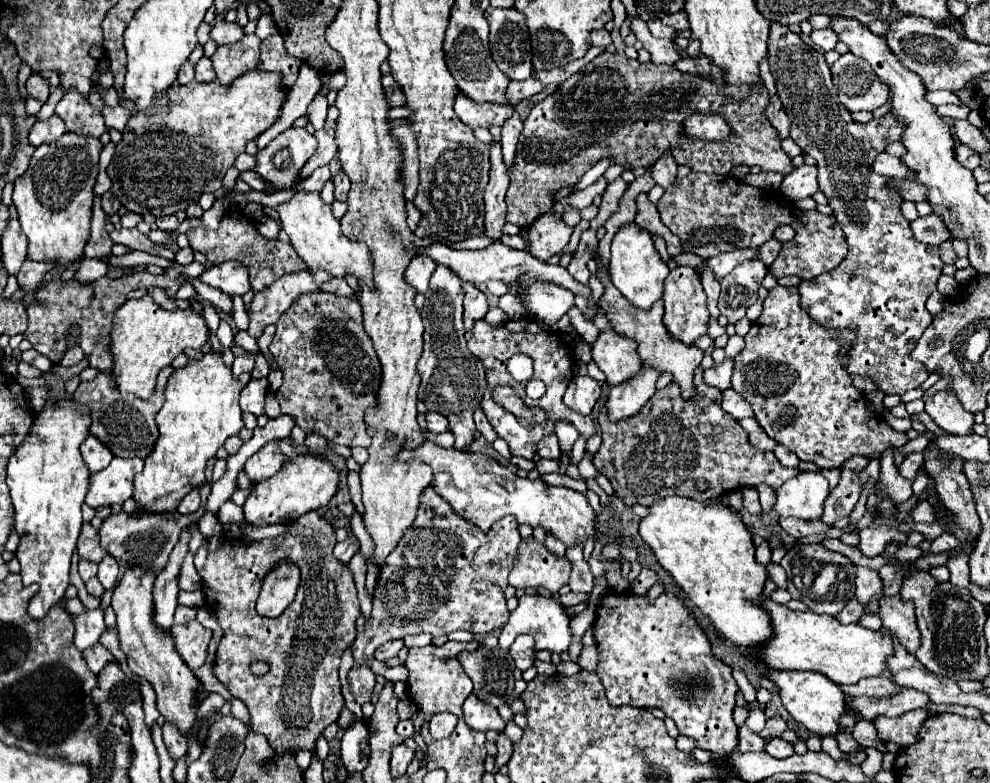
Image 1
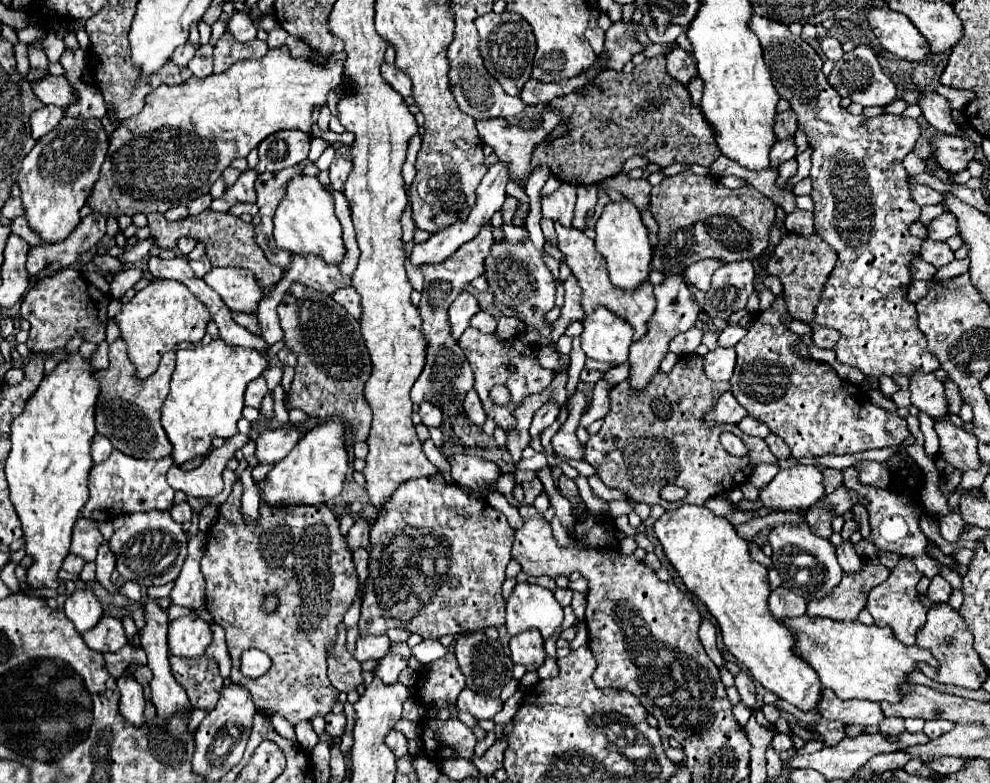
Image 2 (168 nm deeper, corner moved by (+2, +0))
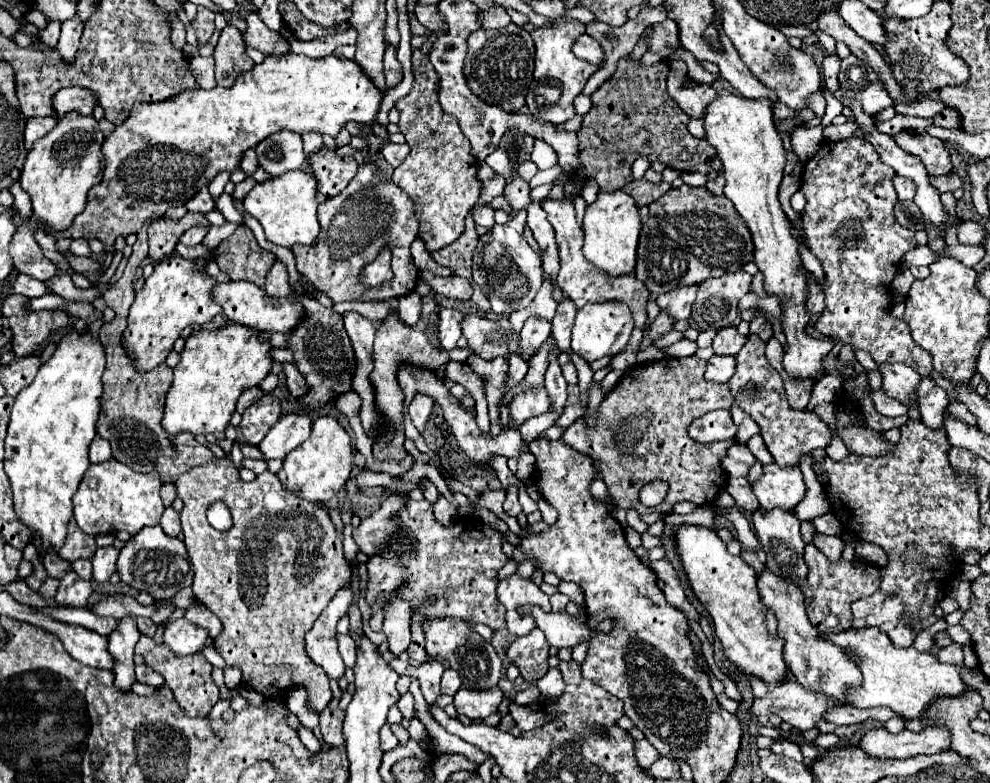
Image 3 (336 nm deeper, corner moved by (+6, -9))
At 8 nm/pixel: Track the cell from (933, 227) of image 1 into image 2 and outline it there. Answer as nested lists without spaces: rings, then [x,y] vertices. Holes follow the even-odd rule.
[[[947,211],[941,217],[937,217],[935,221],[931,221],[931,225],[927,227],[927,231],[929,231],[929,239],[933,239],[933,241],[947,241],[949,237],[953,237],[953,235],[959,233],[957,219],[955,219],[955,215],[951,215]]]

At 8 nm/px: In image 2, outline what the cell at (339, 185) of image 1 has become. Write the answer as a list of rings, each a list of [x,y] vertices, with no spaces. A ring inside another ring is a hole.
[[[335,157],[331,167],[329,167],[329,177],[331,177],[331,183],[337,191],[343,191],[343,185],[345,185],[345,179],[349,177],[349,171],[353,169],[353,163],[351,159],[345,159],[345,157]]]

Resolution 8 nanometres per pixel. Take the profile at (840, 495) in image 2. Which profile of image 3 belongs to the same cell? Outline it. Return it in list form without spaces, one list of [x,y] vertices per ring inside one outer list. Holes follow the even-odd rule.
[[[811,542],[807,544],[805,548],[805,562],[809,566],[809,574],[807,574],[807,582],[801,584],[801,592],[805,596],[805,604],[807,604],[807,616],[809,616],[809,622],[819,630],[819,632],[843,632],[843,630],[849,630],[851,628],[851,620],[853,620],[853,614],[851,614],[851,604],[863,596],[871,596],[877,588],[879,588],[879,582],[881,576],[879,576],[879,566],[871,564],[871,562],[865,562],[863,564],[863,570],[859,572],[855,564],[833,564],[831,560],[825,558],[825,554]],[[827,616],[837,616],[839,624],[835,628],[827,628],[825,626],[825,618]]]

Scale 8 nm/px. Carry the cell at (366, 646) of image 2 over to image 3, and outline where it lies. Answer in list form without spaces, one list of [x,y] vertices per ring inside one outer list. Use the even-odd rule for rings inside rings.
[[[337,634],[337,640],[339,640],[339,652],[341,652],[341,658],[343,658],[345,666],[353,668],[355,656],[357,656],[357,644],[355,644],[355,640],[349,634],[347,636]]]

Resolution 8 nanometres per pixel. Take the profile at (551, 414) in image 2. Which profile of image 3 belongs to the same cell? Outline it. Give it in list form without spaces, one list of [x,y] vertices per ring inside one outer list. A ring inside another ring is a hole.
[[[555,348],[549,356],[549,368],[545,372],[545,390],[549,392],[549,398],[553,400],[551,412],[563,412],[563,408],[567,406],[567,382],[557,364],[557,354],[559,350]]]

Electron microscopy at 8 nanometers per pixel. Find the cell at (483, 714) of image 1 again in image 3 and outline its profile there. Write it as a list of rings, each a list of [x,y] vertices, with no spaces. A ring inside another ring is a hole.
[[[459,688],[453,704],[455,704],[457,714],[467,716],[471,720],[483,720],[495,714],[501,702],[503,702],[503,692],[499,688],[489,688],[483,692]]]

